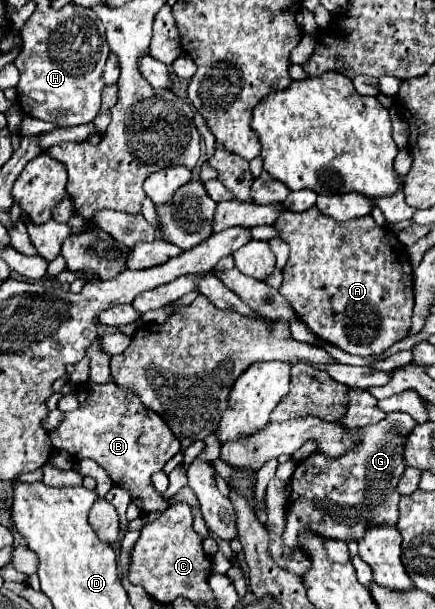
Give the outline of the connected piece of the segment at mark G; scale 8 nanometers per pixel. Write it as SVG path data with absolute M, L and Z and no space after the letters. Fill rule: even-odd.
M389 413L387 419L371 427L359 427L351 435L359 435L359 447L339 455L339 459L327 459L319 451L297 463L291 477L291 495L285 511L285 531L281 535L283 545L301 551L301 531L311 531L323 539L359 541L363 535L383 523L397 525L399 521L399 491L397 483L405 471L403 447L407 435L419 423L407 413Z

